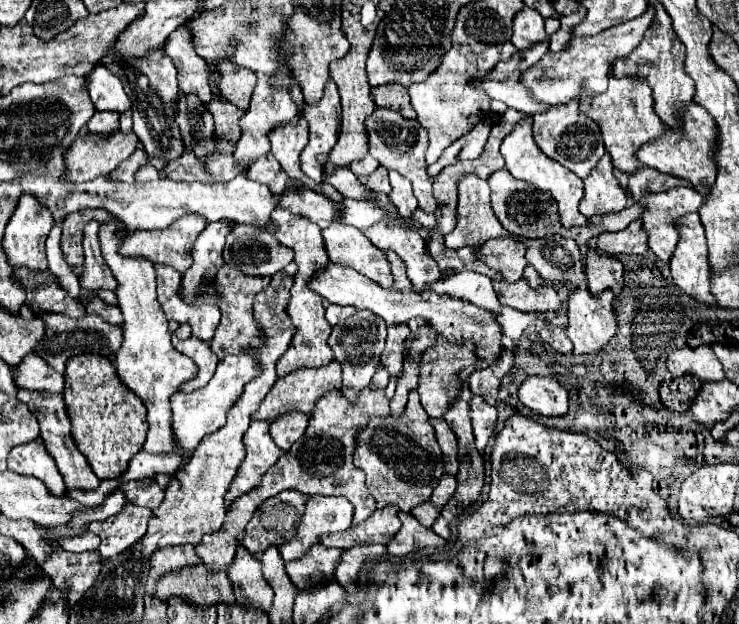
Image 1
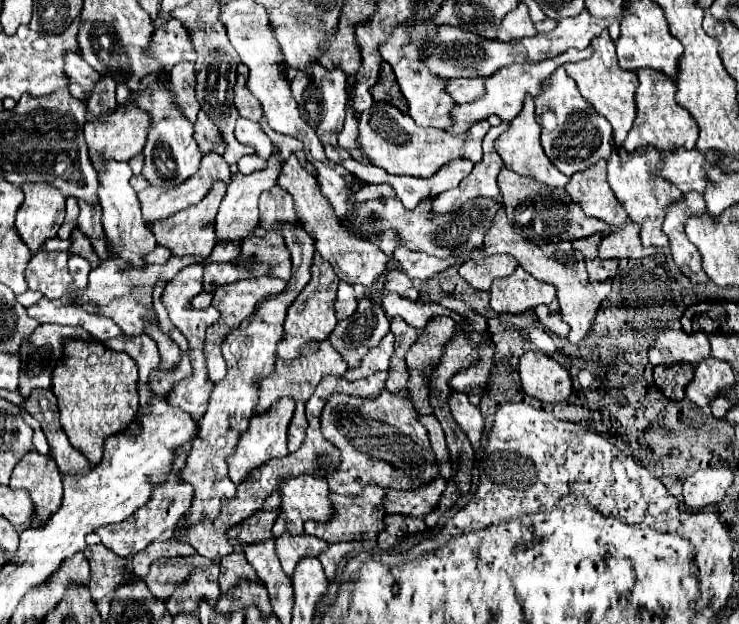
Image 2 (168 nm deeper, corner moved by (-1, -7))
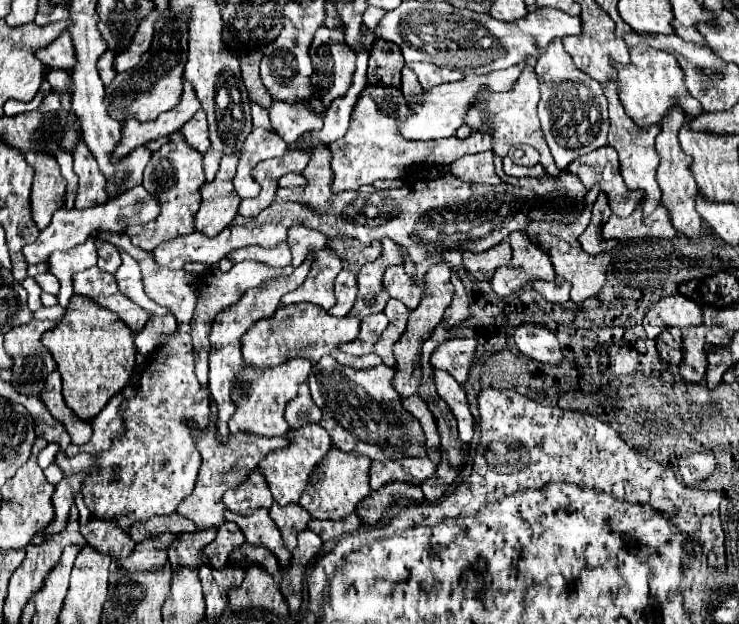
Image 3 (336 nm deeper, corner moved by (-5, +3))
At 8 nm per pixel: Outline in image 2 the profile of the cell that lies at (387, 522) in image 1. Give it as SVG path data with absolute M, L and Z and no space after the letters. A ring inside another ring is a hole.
M369 483L361 495L339 495L329 491L329 501L333 507L333 515L327 521L307 521L305 533L321 537L329 543L339 543L343 539L377 539L377 533L383 527L383 491L379 485Z

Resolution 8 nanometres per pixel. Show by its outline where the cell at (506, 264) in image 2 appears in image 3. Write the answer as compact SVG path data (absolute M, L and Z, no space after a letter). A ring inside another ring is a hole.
M507 241L483 251L483 253L463 253L463 267L477 279L477 281L491 281L493 273L501 265L509 265L511 261L511 247Z

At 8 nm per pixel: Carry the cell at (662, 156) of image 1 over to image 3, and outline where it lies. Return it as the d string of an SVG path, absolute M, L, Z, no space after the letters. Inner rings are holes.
M639 45L639 49L631 49L631 65L619 65L619 99L625 107L625 113L639 127L661 123L663 115L673 107L681 107L685 115L697 119L703 113L703 107L687 89L683 89L683 69L671 53L655 51L649 45Z

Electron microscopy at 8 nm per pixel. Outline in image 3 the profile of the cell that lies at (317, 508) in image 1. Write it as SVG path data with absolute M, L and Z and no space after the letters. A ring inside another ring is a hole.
M317 423L305 425L303 429L297 429L297 431L289 431L287 439L291 441L291 445L287 449L273 451L271 455L267 455L259 463L259 469L263 471L263 475L269 483L269 489L273 493L273 499L279 505L299 503L303 491L309 485L309 479L311 479L311 473L313 473L315 465L319 465L319 461L323 461L323 457L327 455L327 449L331 449L329 433L323 427L319 427Z

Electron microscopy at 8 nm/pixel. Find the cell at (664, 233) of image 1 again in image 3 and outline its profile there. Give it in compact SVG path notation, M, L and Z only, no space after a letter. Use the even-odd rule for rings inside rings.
M609 83L607 87L603 87L605 97L609 101L609 119L611 119L611 129L609 129L609 145L617 149L619 153L619 163L621 163L621 175L625 185L631 191L643 191L643 213L651 213L653 209L657 209L659 199L661 199L661 189L655 181L655 173L659 167L659 153L655 149L655 137L659 135L659 125L653 127L637 127L627 115L625 109L617 97L617 85Z

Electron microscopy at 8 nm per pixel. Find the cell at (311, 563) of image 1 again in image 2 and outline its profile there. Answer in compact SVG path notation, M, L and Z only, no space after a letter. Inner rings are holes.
M283 533L281 537L275 539L277 557L281 561L283 571L289 577L293 575L293 569L303 555L315 555L317 557L317 551L323 551L323 547L327 547L327 543L323 539L313 537L313 535L305 535L305 533L303 535Z

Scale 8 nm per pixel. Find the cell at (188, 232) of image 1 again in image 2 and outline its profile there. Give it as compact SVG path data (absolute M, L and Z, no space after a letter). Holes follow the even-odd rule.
M215 183L211 187L211 191L205 195L205 199L197 205L191 205L179 213L175 213L171 219L165 219L163 223L153 223L149 225L151 231L157 235L157 243L171 247L171 251L175 255L199 255L203 259L207 259L217 243L217 235L215 235L215 215L219 209L219 203L225 195L227 185L225 183Z

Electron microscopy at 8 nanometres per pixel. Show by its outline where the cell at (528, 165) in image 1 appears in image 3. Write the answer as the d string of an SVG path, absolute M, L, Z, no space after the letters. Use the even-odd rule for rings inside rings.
M527 59L527 65L523 69L523 73L519 75L517 83L505 91L505 93L491 93L485 101L479 99L471 109L469 109L469 115L465 119L467 125L479 129L479 131L489 131L493 135L493 153L499 155L499 157L505 157L507 151L513 147L513 145L519 145L519 143L527 143L527 145L533 145L539 153L541 153L541 165L547 169L549 175L559 175L561 169L555 165L553 157L551 157L551 151L547 149L547 143L545 143L545 137L543 137L543 131L541 131L541 125L539 125L539 117L537 117L537 103L539 103L539 81L537 81L537 75L533 71L535 67L535 59Z

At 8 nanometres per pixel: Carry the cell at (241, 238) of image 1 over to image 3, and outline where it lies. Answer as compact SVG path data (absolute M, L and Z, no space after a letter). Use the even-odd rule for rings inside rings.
M295 225L295 229L291 229L289 237L287 237L287 245L293 253L293 261L291 265L293 267L299 267L305 259L305 255L309 251L317 251L317 249L323 249L325 247L325 241L327 237L315 229L309 229L305 225Z

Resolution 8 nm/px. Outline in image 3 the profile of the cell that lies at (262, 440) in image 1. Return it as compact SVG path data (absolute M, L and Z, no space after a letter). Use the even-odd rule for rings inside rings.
M291 359L263 373L251 367L245 367L243 371L239 371L237 383L231 389L231 397L237 403L237 411L235 411L235 417L231 417L229 431L231 433L255 433L263 437L283 437L289 431L289 425L283 417L287 401L295 399L299 385L307 381L309 373L311 373L311 363L307 359Z

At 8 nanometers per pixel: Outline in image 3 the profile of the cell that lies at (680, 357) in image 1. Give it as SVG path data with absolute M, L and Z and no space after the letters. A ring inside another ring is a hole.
M683 295L661 299L647 311L643 319L645 333L653 341L663 333L663 329L669 329L669 327L689 329L699 325L703 325L703 311L699 309L699 305L695 305L695 301Z

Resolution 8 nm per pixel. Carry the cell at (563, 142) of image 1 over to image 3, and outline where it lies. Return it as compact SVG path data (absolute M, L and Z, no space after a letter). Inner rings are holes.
M553 39L551 45L547 45L545 53L535 65L535 73L541 83L539 119L557 167L567 169L567 165L577 157L607 145L609 113L603 89L595 79L573 65L573 59L563 49L561 39Z

